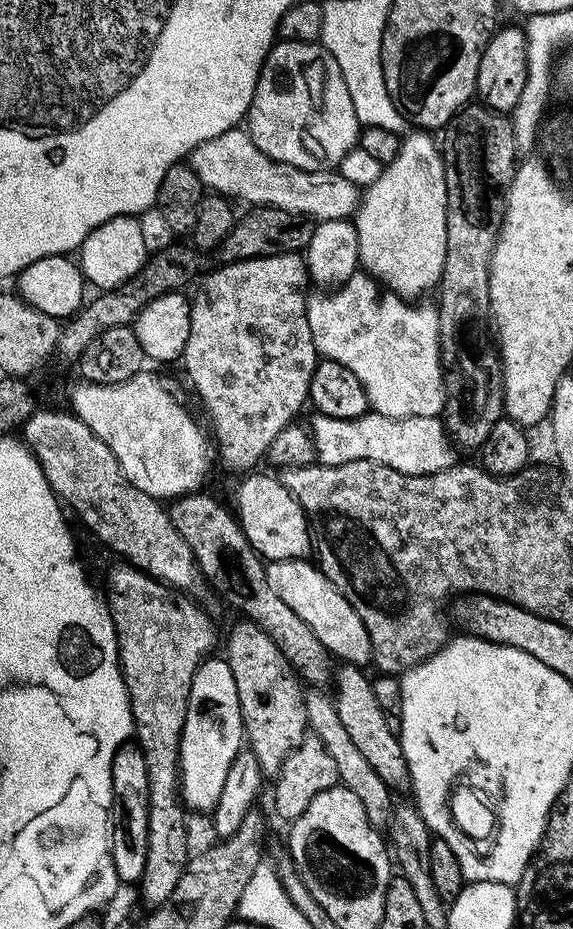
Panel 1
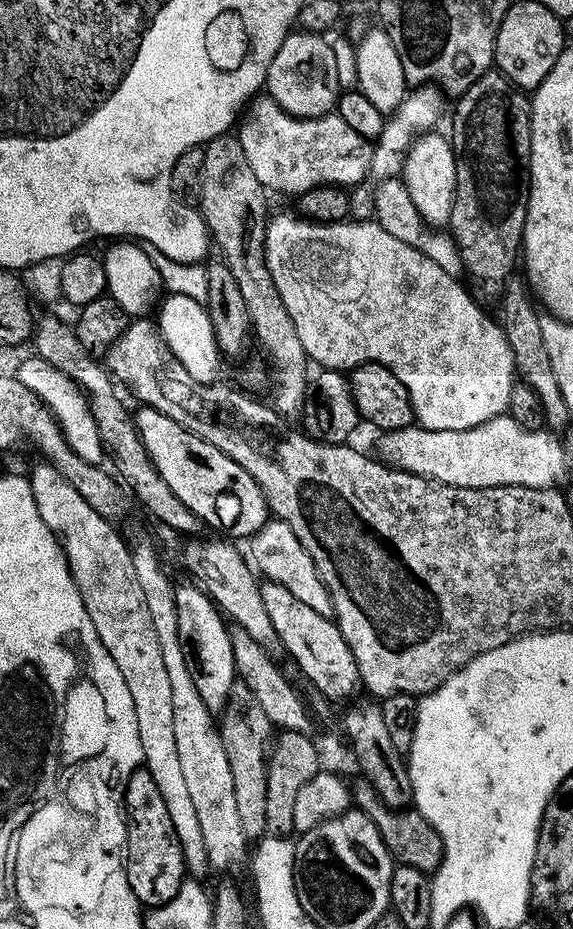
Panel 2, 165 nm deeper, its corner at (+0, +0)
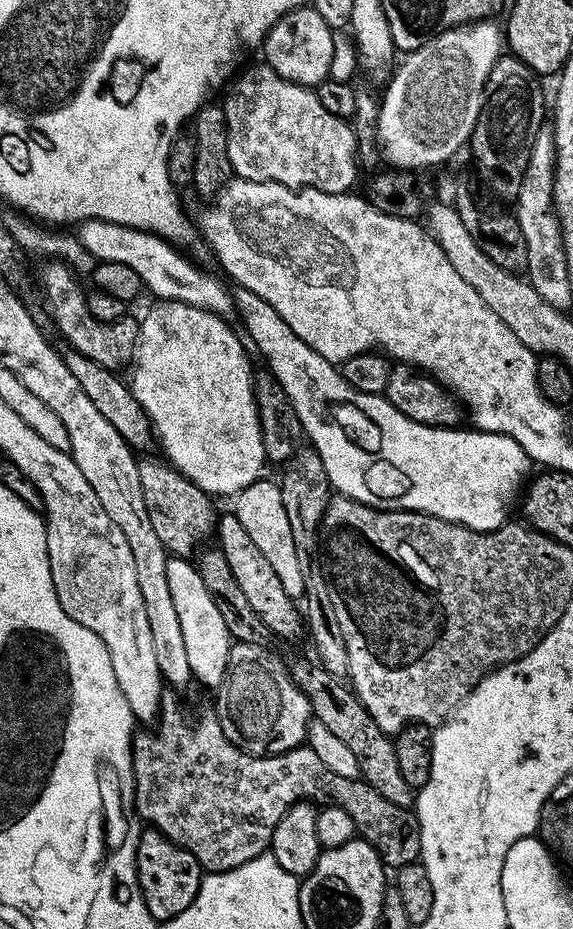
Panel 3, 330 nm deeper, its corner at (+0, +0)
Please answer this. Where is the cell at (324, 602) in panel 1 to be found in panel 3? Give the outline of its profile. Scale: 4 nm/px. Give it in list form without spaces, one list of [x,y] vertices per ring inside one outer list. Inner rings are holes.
[[[261,478],[235,493],[236,508],[234,515],[242,522],[242,530],[250,534],[250,539],[258,545],[258,550],[270,562],[282,582],[282,590],[293,598],[304,595],[304,579],[302,569],[298,566],[298,553],[294,550],[294,537],[290,534],[290,518],[286,518],[286,506],[282,506],[280,485],[275,479]]]

